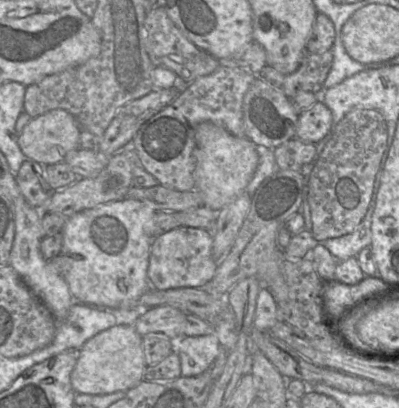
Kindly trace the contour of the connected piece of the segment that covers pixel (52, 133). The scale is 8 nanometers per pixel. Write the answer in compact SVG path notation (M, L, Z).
M54 109L31 118L18 136L18 145L27 159L41 165L61 163L68 153L80 147L80 126L68 111Z

